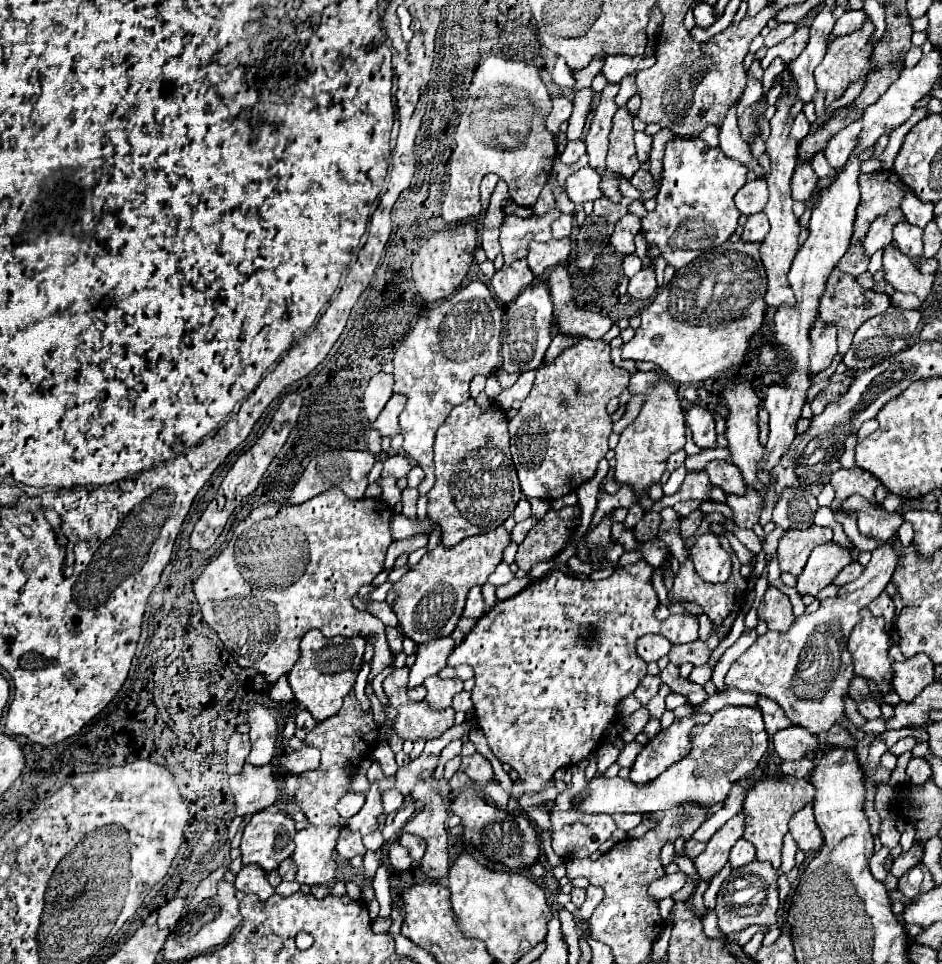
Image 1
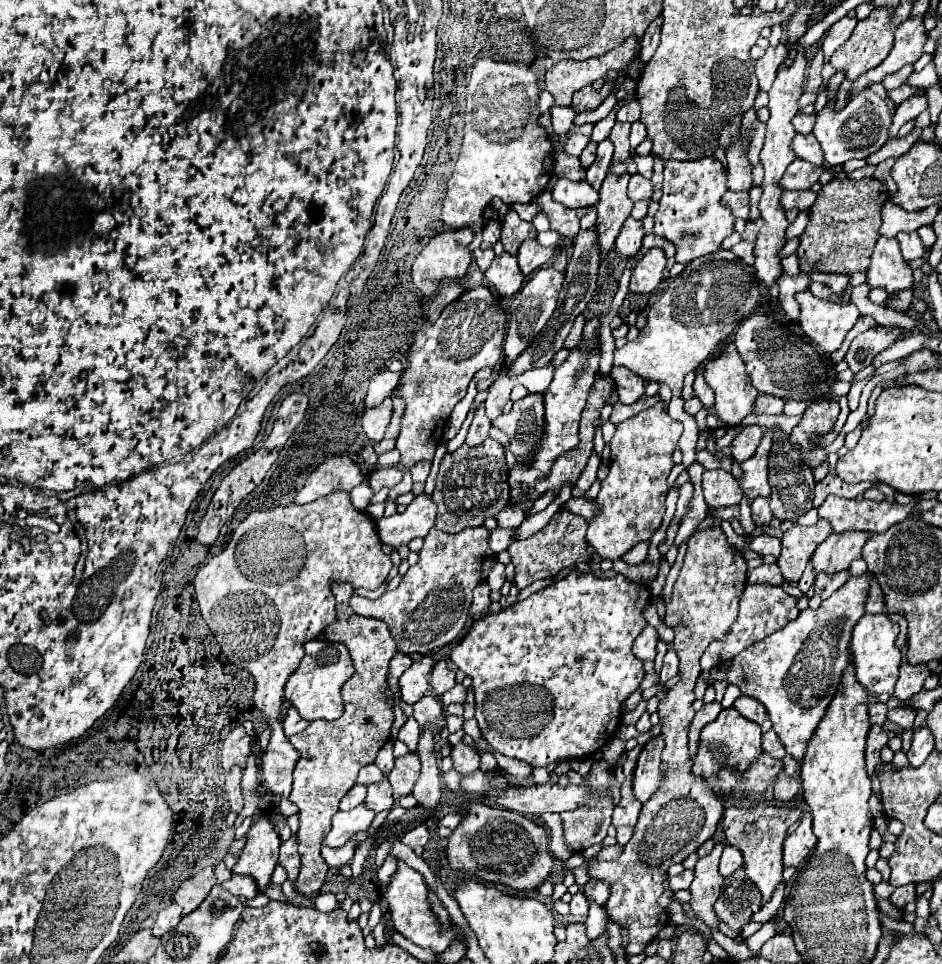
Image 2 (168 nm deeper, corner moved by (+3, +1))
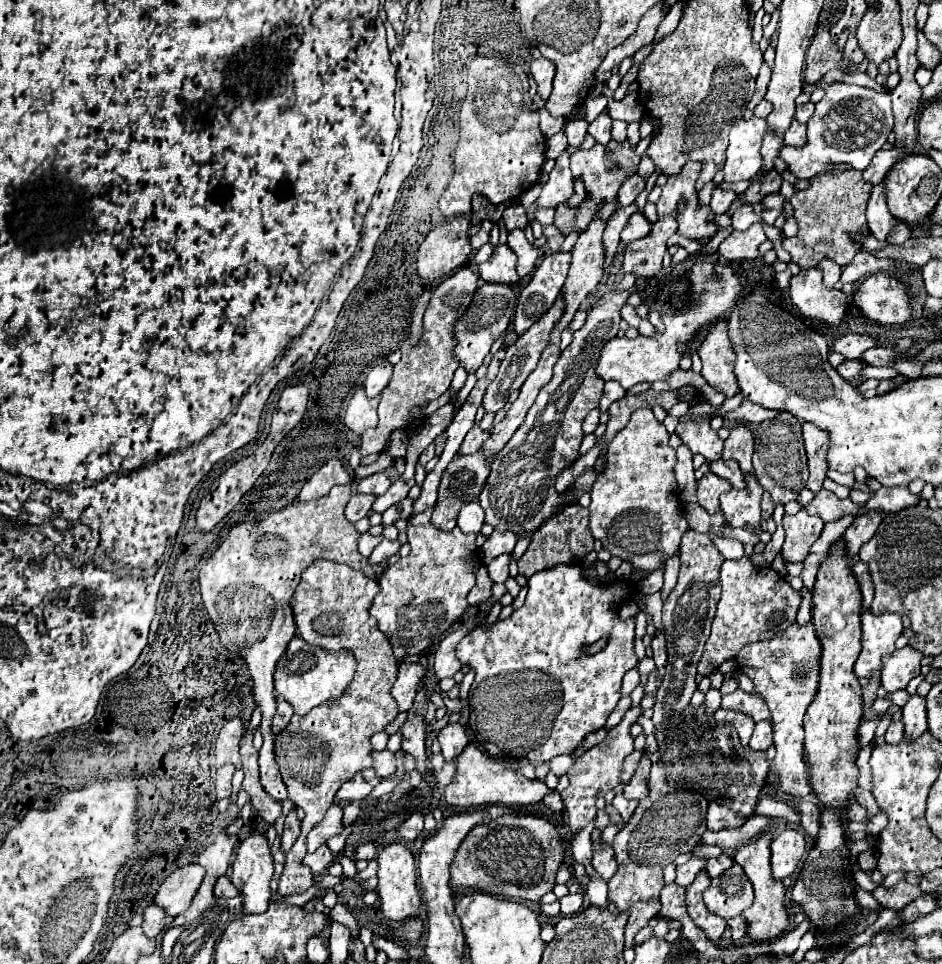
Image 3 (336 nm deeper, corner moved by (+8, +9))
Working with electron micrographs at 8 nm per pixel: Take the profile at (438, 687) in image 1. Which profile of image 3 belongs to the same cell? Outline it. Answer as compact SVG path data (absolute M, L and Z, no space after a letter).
M457 628L457 630L449 632L449 634L441 640L441 644L439 644L437 652L435 652L435 664L433 664L435 676L437 676L439 680L443 680L443 678L453 678L455 672L459 672L459 670L463 668L463 664L461 664L461 662L457 660L457 656L455 656L455 648L457 648L457 644L461 642L461 638L467 636L467 634L469 634L469 630Z

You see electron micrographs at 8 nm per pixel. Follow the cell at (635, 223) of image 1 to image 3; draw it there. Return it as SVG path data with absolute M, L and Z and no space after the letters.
M633 214L631 220L627 222L627 226L621 232L621 242L623 244L631 244L639 238L645 238L651 232L651 224L645 220L643 214Z

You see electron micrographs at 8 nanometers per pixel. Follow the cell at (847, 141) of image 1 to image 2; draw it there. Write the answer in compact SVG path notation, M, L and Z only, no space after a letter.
M872 90L864 92L850 92L850 100L844 110L836 112L834 108L824 108L816 116L814 136L818 138L826 162L834 168L844 164L852 158L868 158L872 152L880 150L888 140L888 128L892 124L892 118L888 114L886 102L874 94Z

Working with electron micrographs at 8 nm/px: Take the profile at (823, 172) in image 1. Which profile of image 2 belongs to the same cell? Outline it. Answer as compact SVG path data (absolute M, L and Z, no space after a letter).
M796 134L796 138L792 140L792 150L794 150L794 154L798 158L804 158L804 160L808 160L814 166L822 166L824 164L822 148L820 148L820 144L818 144L814 134L808 134L808 136Z

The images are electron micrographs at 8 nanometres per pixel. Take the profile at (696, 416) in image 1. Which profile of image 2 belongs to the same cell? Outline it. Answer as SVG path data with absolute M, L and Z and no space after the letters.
M706 448L698 450L696 460L698 460L706 470L718 470L718 468L720 468L720 470L730 472L730 462L732 462L732 458L726 458L726 456L722 456L722 454L714 454L714 452L706 452Z

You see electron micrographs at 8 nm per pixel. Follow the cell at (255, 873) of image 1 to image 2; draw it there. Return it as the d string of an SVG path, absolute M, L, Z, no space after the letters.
M232 874L230 880L222 882L222 888L234 896L244 896L244 898L254 898L260 892L252 876L238 876L238 874Z

